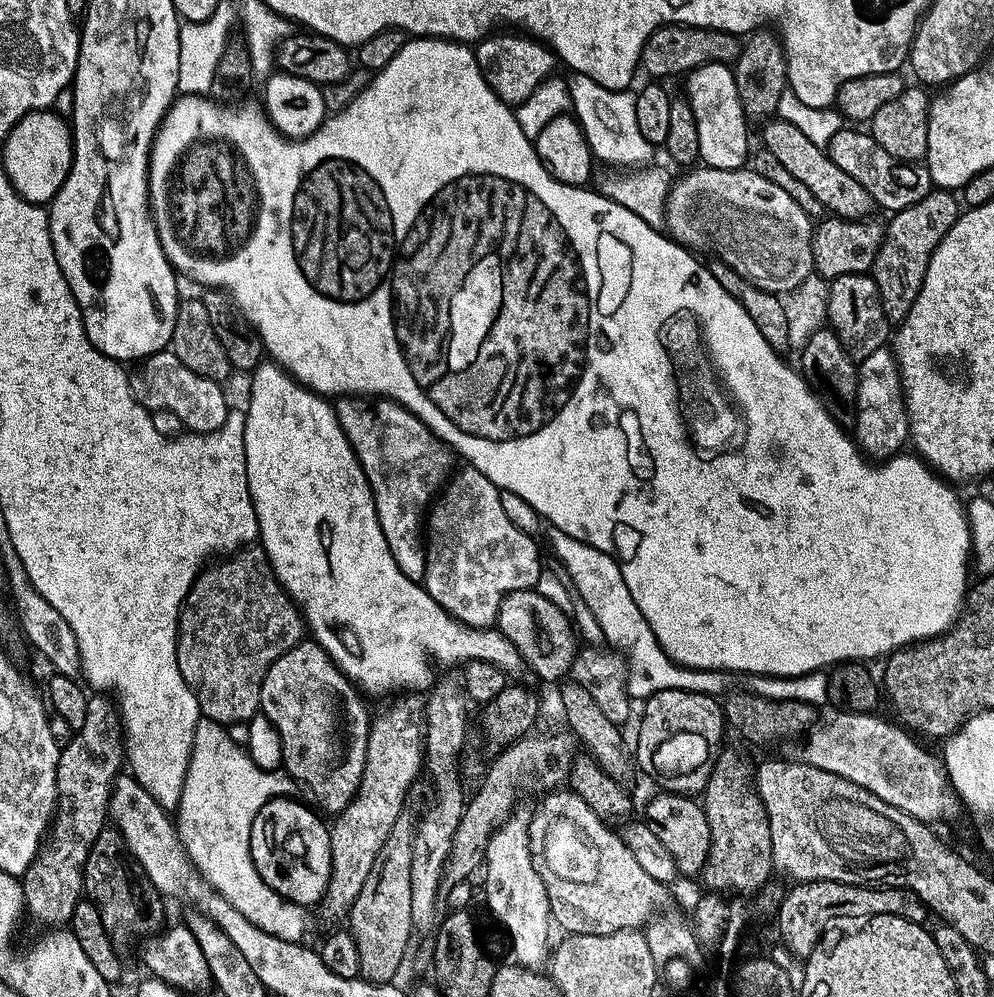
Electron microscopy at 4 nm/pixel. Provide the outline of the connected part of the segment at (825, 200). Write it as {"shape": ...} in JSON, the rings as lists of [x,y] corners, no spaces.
{"shape":[[[776,118],[765,123],[762,129],[763,147],[787,169],[787,172],[794,174],[794,177],[814,194],[824,207],[825,213],[841,220],[867,220],[873,215],[874,201],[870,193],[862,190],[862,186],[858,186],[858,182],[850,178],[850,174],[846,174],[839,166],[834,166],[827,151],[814,146],[814,142],[810,142],[810,138],[806,138],[806,134],[798,130],[798,126],[790,126],[790,122]]]}

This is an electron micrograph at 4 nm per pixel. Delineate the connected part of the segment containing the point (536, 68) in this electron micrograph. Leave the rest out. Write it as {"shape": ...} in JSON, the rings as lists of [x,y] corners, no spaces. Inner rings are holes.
{"shape":[[[493,34],[475,45],[476,61],[494,90],[494,94],[509,108],[516,110],[520,105],[530,102],[536,91],[557,75],[558,57],[547,44],[528,34],[520,36],[500,36]]]}

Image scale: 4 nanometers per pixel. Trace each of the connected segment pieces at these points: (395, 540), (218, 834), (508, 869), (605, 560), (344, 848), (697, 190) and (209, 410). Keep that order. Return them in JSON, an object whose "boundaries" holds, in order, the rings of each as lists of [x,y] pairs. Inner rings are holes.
{"boundaries":[[[[340,398],[335,401],[334,407],[342,430],[356,451],[358,462],[372,487],[382,534],[386,534],[386,542],[390,542],[394,562],[398,562],[406,578],[423,581],[428,558],[422,539],[422,525],[438,493],[453,475],[453,449],[438,439],[410,409],[395,400]]],[[[201,719],[194,738],[180,807],[174,816],[176,831],[179,832],[180,841],[188,851],[188,857],[191,858],[193,866],[211,884],[212,889],[222,894],[222,898],[226,898],[226,902],[230,902],[230,906],[234,906],[234,910],[242,914],[242,918],[266,930],[266,934],[274,934],[274,938],[282,938],[291,944],[301,943],[305,939],[303,936],[308,932],[309,909],[292,904],[273,891],[267,893],[268,904],[260,904],[260,892],[265,891],[265,886],[262,874],[258,874],[252,857],[252,827],[256,816],[271,800],[291,797],[297,788],[296,781],[285,771],[268,772],[256,765],[245,747],[232,742],[225,725]]],[[[511,818],[505,821],[501,828],[496,829],[488,847],[488,858],[486,861],[488,885],[485,886],[484,892],[488,895],[489,910],[496,915],[497,922],[508,931],[508,936],[512,939],[512,952],[516,955],[516,958],[514,958],[515,963],[522,968],[533,970],[543,969],[549,963],[550,944],[548,948],[548,939],[552,936],[552,924],[554,928],[552,902],[548,895],[548,884],[538,864],[537,868],[535,862],[532,861],[532,840],[528,837],[527,822],[518,820],[518,818]]],[[[553,531],[551,535],[555,563],[560,564],[570,574],[583,601],[590,606],[591,613],[598,620],[609,645],[623,655],[626,661],[628,692],[634,699],[647,702],[654,698],[654,694],[662,694],[666,690],[682,690],[717,698],[725,695],[725,673],[684,668],[681,664],[675,664],[666,654],[666,650],[662,650],[658,638],[654,638],[654,630],[650,630],[650,622],[646,622],[642,610],[638,610],[638,602],[634,602],[630,586],[626,586],[620,561],[611,552],[603,552],[586,542],[578,542],[564,532]]],[[[400,694],[395,697],[391,702],[393,704],[388,704],[380,713],[375,713],[374,719],[372,720],[372,733],[368,739],[368,761],[366,762],[366,770],[364,771],[364,777],[360,783],[360,791],[357,792],[356,796],[352,799],[352,804],[344,812],[339,813],[335,817],[336,825],[333,823],[331,825],[330,831],[332,834],[332,881],[328,887],[328,895],[323,901],[322,909],[329,916],[330,919],[336,920],[339,916],[347,917],[351,913],[354,902],[358,902],[358,894],[362,894],[362,886],[366,886],[366,882],[370,878],[370,874],[374,870],[374,866],[378,862],[378,858],[382,854],[382,846],[386,846],[386,838],[390,838],[390,830],[394,830],[394,826],[398,822],[398,818],[405,815],[406,808],[404,808],[404,803],[408,800],[408,795],[412,792],[412,787],[416,784],[416,779],[419,778],[420,774],[422,776],[422,771],[425,769],[425,697],[422,696],[412,696],[416,694]]],[[[700,166],[689,172],[692,172],[689,176],[684,176],[677,184],[675,181],[671,185],[668,204],[664,207],[667,235],[677,244],[696,254],[709,252],[709,257],[730,266],[734,274],[742,274],[742,278],[758,286],[758,290],[772,292],[778,297],[798,291],[799,287],[815,273],[812,246],[814,220],[790,198],[789,194],[786,194],[785,190],[782,190],[781,186],[767,181],[747,167],[718,170]]],[[[170,350],[154,354],[139,365],[135,373],[131,373],[132,393],[143,408],[155,414],[169,412],[176,414],[185,429],[197,435],[217,432],[228,421],[230,407],[225,389],[215,384],[210,378],[202,378],[190,370],[190,366],[182,366],[182,362]]]]}

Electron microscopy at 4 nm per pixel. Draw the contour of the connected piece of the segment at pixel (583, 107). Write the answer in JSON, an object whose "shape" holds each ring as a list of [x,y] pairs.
{"shape":[[[575,74],[571,79],[567,81],[567,85],[572,99],[572,112],[580,121],[582,130],[588,139],[588,145],[592,147],[593,157],[599,163],[601,160],[604,164],[625,164],[626,167],[632,168],[628,170],[640,170],[651,165],[654,146],[650,142],[646,142],[646,137],[642,135],[642,130],[638,127],[638,106],[635,95],[631,91],[606,90],[606,86],[598,86],[598,82],[594,82],[594,78],[586,78],[586,74]]]}

